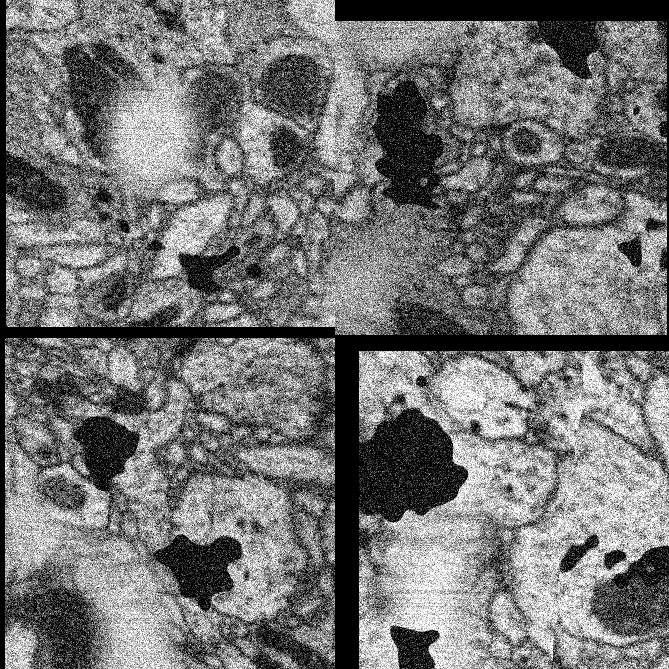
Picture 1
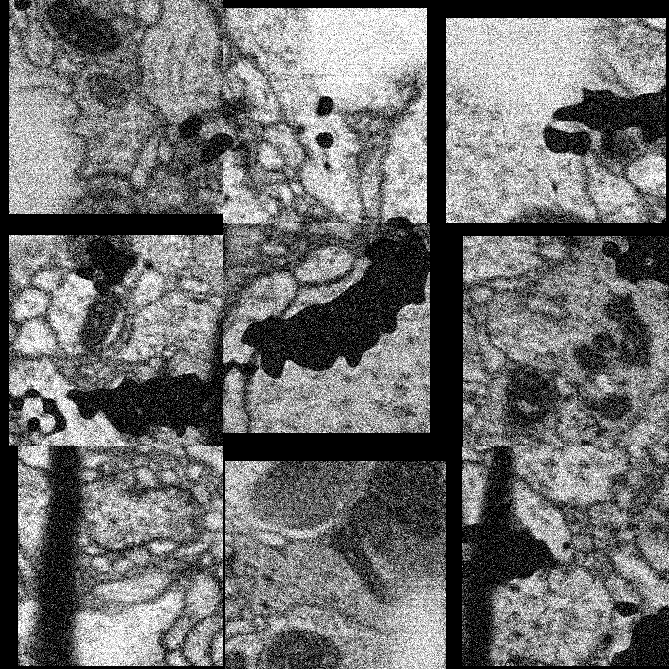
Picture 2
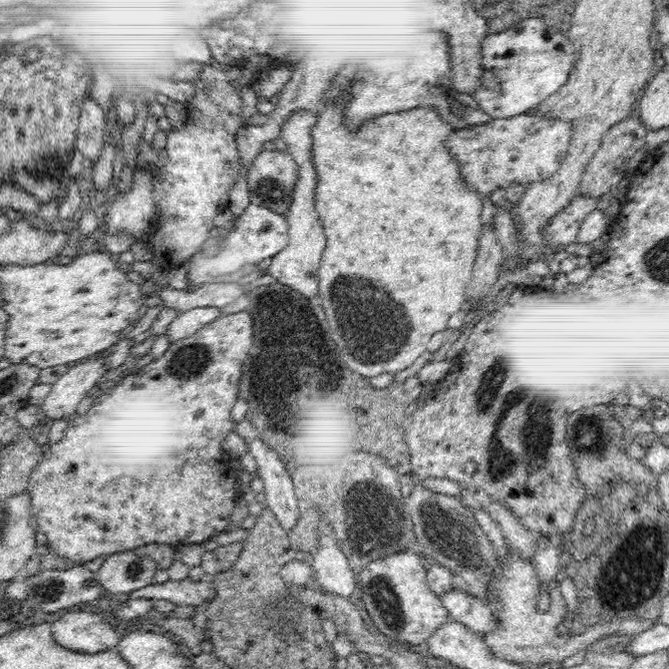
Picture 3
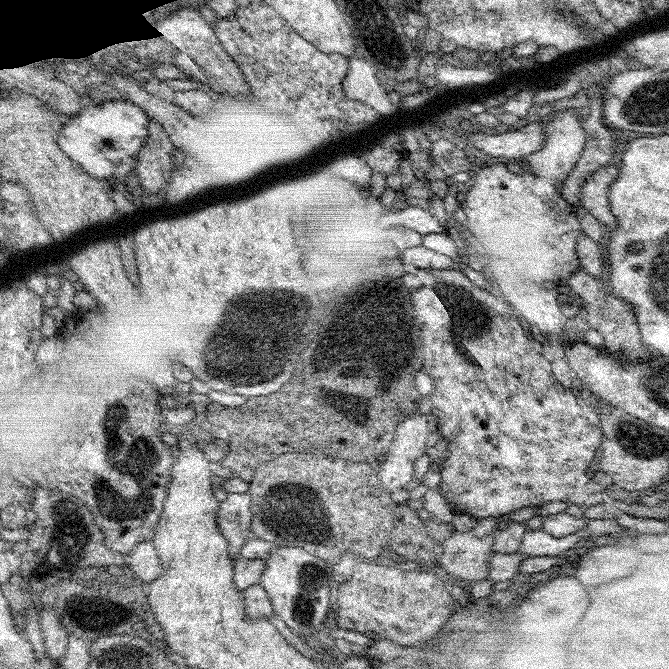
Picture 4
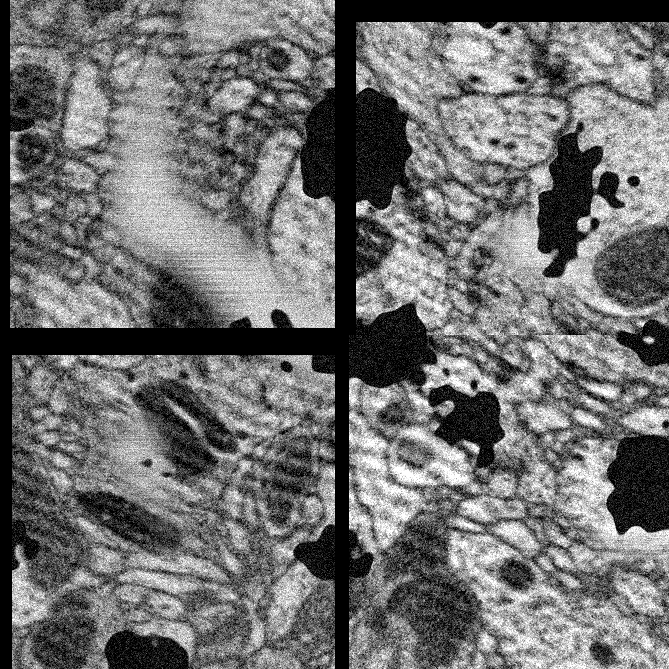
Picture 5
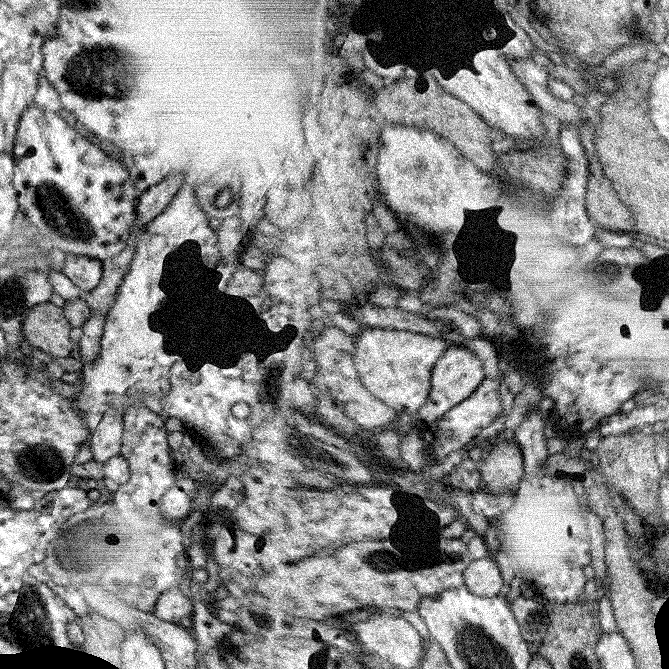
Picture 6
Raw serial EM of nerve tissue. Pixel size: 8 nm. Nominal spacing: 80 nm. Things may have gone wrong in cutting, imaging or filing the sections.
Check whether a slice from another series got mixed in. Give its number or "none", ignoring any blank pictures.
6

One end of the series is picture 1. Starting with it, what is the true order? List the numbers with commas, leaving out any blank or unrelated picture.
1, 5, 3, 2, 4

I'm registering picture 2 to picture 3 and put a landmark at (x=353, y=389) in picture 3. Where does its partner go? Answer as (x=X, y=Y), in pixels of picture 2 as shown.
(x=312, y=548)

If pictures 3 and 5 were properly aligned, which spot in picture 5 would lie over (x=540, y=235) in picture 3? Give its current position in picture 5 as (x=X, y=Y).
(x=480, y=206)

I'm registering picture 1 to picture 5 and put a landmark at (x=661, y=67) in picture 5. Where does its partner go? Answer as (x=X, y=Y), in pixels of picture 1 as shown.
(x=652, y=403)

